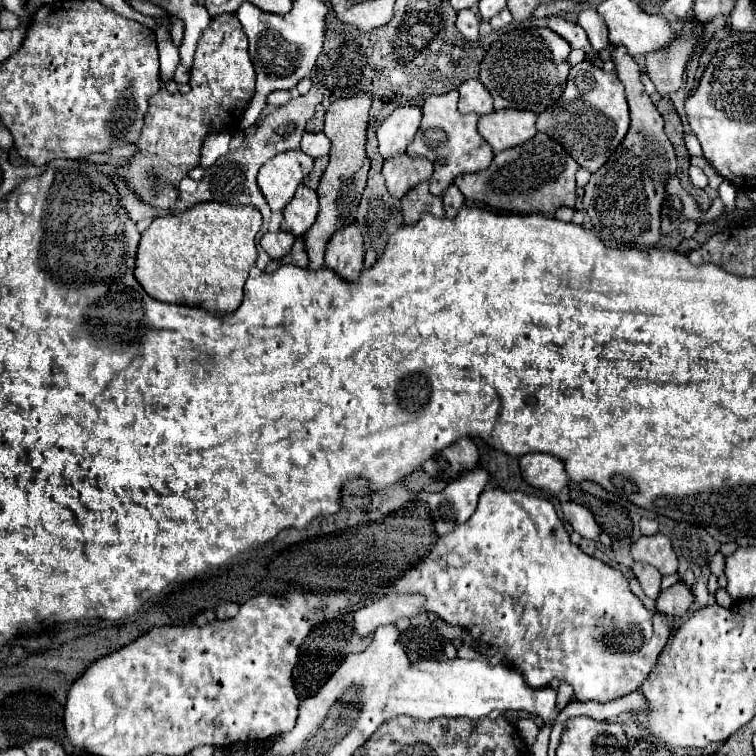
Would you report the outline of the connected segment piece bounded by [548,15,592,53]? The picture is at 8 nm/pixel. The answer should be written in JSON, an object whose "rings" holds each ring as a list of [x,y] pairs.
{"rings":[[[554,15],[554,17],[548,19],[548,27],[550,27],[554,33],[558,33],[560,37],[564,37],[574,49],[584,49],[586,53],[592,51],[592,47],[590,47],[590,43],[588,43],[588,37],[586,37],[584,29],[582,29],[578,23],[572,23],[572,21],[566,21],[564,17]]]}

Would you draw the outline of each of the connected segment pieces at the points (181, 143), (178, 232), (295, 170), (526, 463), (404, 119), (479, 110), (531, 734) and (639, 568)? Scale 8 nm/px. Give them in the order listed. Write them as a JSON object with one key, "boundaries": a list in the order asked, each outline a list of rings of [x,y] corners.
{"boundaries":[[[[236,13],[212,17],[198,39],[194,67],[190,69],[190,93],[170,95],[166,89],[160,89],[150,99],[142,135],[136,143],[140,151],[132,157],[130,165],[122,167],[120,175],[146,203],[172,209],[178,197],[178,183],[198,165],[204,137],[220,131],[230,133],[238,127],[244,109],[254,97],[254,85],[256,73],[248,55],[248,39]]],[[[214,201],[196,203],[194,207],[182,213],[168,213],[164,217],[156,217],[152,225],[142,233],[134,275],[138,283],[144,287],[144,291],[152,299],[158,299],[162,303],[202,307],[222,315],[232,313],[242,303],[244,283],[258,255],[254,237],[260,231],[260,225],[262,225],[262,215],[256,207],[238,207]]],[[[284,151],[258,171],[258,187],[272,211],[282,211],[302,179],[312,171],[314,159],[302,151]]],[[[546,453],[520,457],[520,471],[522,471],[524,481],[536,489],[558,493],[568,483],[562,461]]],[[[402,105],[394,109],[376,129],[378,151],[382,159],[406,153],[406,147],[414,139],[414,133],[420,125],[422,111],[416,105]]],[[[468,79],[460,87],[460,101],[458,101],[458,111],[460,113],[476,113],[476,115],[486,115],[492,113],[492,95],[488,89],[478,81],[478,79]]],[[[518,719],[516,729],[518,729],[518,733],[520,733],[520,737],[524,739],[526,745],[534,743],[534,739],[538,735],[538,725],[532,719]]],[[[634,563],[634,565],[632,565],[632,573],[634,573],[636,579],[640,581],[644,593],[646,593],[650,599],[658,599],[662,575],[660,575],[654,567],[650,567],[650,565],[646,565],[646,563]]]]}

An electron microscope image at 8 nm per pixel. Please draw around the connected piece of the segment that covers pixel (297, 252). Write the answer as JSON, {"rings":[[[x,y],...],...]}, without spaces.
{"rings":[[[298,237],[290,255],[286,255],[282,259],[282,263],[292,263],[296,267],[308,267],[308,255],[306,255],[306,249],[304,249],[304,237]]]}

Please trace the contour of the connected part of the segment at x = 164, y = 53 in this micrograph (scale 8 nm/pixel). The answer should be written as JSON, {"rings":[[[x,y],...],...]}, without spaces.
{"rings":[[[158,27],[156,37],[158,37],[158,49],[160,49],[160,75],[162,75],[164,83],[170,83],[180,65],[180,55],[178,55],[178,49],[174,47],[166,27]]]}

